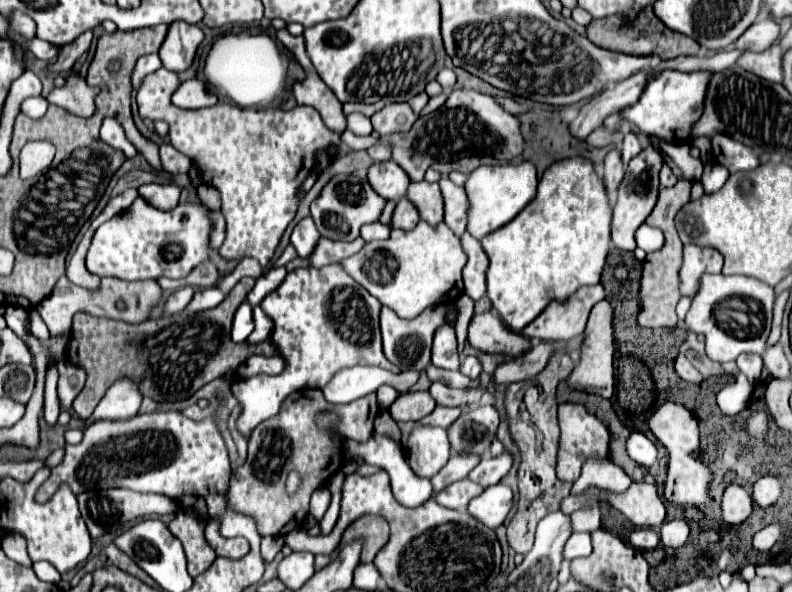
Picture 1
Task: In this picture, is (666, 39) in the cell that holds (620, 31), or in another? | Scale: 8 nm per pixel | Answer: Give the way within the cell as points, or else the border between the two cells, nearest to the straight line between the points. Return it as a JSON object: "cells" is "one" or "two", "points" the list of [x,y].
{"cells":"one","points":[[643,33]]}

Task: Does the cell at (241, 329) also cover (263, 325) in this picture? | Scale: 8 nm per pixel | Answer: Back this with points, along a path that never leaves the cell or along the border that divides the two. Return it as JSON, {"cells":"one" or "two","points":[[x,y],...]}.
{"cells":"two","points":[[245,342],[250,337],[252,330],[254,330],[253,307]]}

